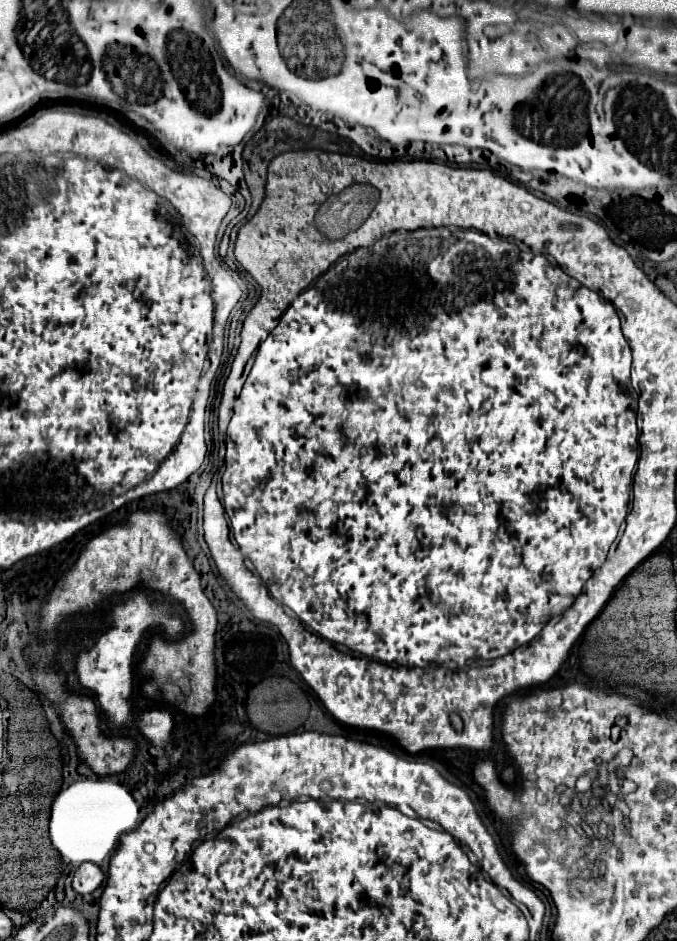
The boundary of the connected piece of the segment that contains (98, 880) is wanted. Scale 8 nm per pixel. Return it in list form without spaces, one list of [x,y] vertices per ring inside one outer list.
[[[85,862],[79,866],[79,870],[75,872],[73,878],[73,888],[79,894],[91,894],[93,890],[97,890],[105,880],[105,874],[101,872],[101,868],[97,864]]]

